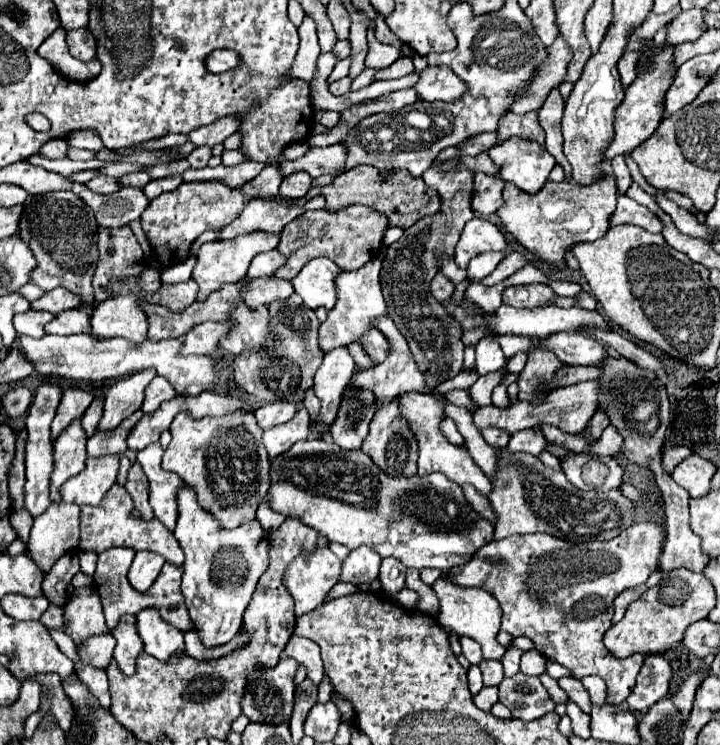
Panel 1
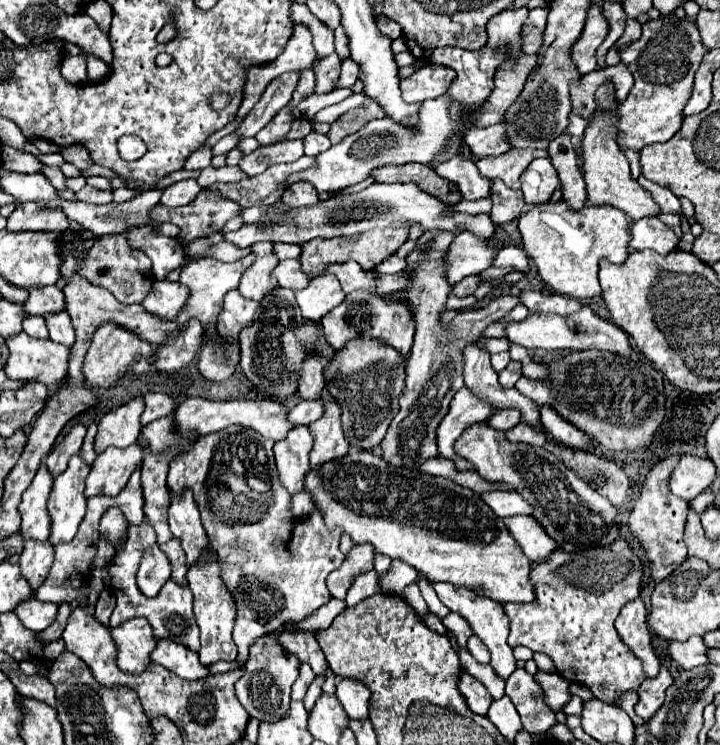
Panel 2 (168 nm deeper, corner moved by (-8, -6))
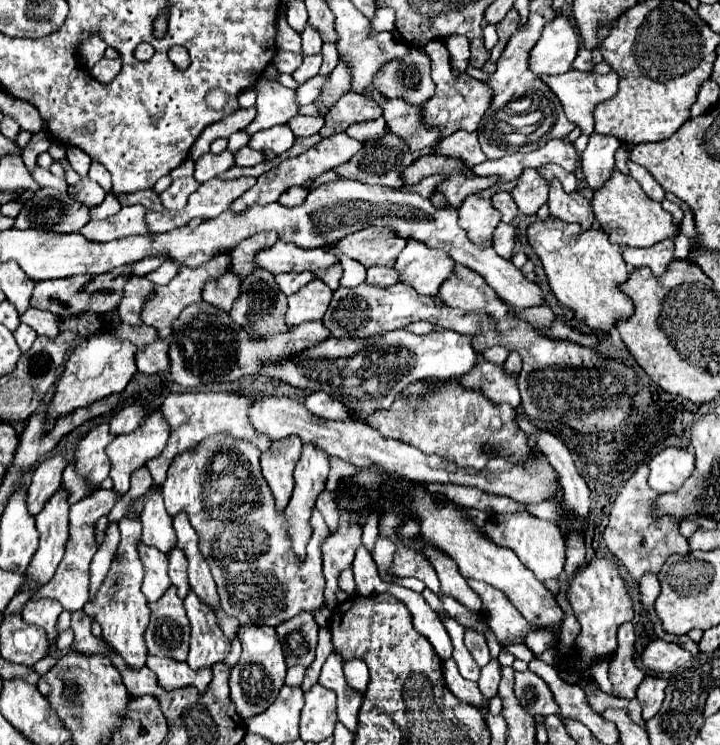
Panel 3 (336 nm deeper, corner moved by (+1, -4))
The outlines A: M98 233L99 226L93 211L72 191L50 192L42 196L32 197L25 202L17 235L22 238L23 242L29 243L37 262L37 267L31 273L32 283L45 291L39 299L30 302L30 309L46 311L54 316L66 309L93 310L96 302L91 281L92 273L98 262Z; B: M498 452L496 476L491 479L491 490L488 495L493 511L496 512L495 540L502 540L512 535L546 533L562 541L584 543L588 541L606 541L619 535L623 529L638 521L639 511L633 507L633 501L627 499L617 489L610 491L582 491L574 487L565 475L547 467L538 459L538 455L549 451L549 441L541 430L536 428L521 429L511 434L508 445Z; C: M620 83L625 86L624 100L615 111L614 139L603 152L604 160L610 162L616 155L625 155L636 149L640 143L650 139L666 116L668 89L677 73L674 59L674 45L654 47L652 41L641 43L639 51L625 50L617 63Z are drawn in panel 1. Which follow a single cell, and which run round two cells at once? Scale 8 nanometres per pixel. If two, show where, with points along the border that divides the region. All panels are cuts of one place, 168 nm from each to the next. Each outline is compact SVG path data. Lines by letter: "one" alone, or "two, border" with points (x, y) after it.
A: two, border (45, 292), (58, 286), (65, 287), (78, 298), (79, 307)
B: two, border (505, 448), (513, 451), (530, 452), (536, 457)
C: two, border (638, 51), (635, 76), (625, 86)

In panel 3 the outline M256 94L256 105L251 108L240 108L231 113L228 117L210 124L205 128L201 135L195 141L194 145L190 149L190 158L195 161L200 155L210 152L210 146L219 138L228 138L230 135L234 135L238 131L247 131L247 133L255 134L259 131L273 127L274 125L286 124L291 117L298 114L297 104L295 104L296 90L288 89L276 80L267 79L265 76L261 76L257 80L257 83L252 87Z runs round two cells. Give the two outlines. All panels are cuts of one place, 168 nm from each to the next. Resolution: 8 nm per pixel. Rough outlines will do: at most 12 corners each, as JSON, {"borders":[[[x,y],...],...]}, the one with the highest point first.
{"borders":[[[261,76],[252,87],[257,116],[244,131],[286,124],[296,90]],[[256,107],[240,108],[205,128],[190,149],[195,161],[219,138],[244,131]]]}

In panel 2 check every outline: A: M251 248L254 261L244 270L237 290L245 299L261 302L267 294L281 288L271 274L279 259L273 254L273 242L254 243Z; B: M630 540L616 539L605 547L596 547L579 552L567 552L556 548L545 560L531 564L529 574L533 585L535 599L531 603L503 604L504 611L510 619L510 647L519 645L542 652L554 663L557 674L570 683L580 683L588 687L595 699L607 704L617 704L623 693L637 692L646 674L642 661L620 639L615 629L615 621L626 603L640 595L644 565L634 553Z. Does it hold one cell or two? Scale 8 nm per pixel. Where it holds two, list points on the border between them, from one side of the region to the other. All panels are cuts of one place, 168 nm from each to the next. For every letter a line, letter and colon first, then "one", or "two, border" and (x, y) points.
A: one
B: one

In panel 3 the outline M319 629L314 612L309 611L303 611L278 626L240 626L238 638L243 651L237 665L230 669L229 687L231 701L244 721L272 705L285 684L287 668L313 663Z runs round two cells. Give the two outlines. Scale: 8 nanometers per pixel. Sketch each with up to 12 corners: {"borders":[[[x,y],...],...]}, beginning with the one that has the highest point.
{"borders":[[[303,611],[276,626],[288,668],[313,663],[319,629]],[[240,626],[230,698],[247,720],[285,684],[276,626]]]}

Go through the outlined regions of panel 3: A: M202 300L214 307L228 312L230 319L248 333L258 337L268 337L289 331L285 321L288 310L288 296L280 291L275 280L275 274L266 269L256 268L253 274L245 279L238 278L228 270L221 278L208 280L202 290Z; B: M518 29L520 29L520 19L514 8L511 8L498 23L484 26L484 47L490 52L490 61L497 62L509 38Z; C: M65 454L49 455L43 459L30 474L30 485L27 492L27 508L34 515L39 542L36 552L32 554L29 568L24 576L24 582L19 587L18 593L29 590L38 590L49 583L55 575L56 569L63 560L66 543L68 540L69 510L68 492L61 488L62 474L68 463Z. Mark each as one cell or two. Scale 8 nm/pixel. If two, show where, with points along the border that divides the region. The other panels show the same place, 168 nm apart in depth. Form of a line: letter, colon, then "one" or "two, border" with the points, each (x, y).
A: two, border (242, 280), (240, 282), (240, 292), (228, 312)
B: two, border (494, 24), (497, 40), (492, 46), (491, 51)
C: two, border (60, 488), (46, 501), (36, 516)

